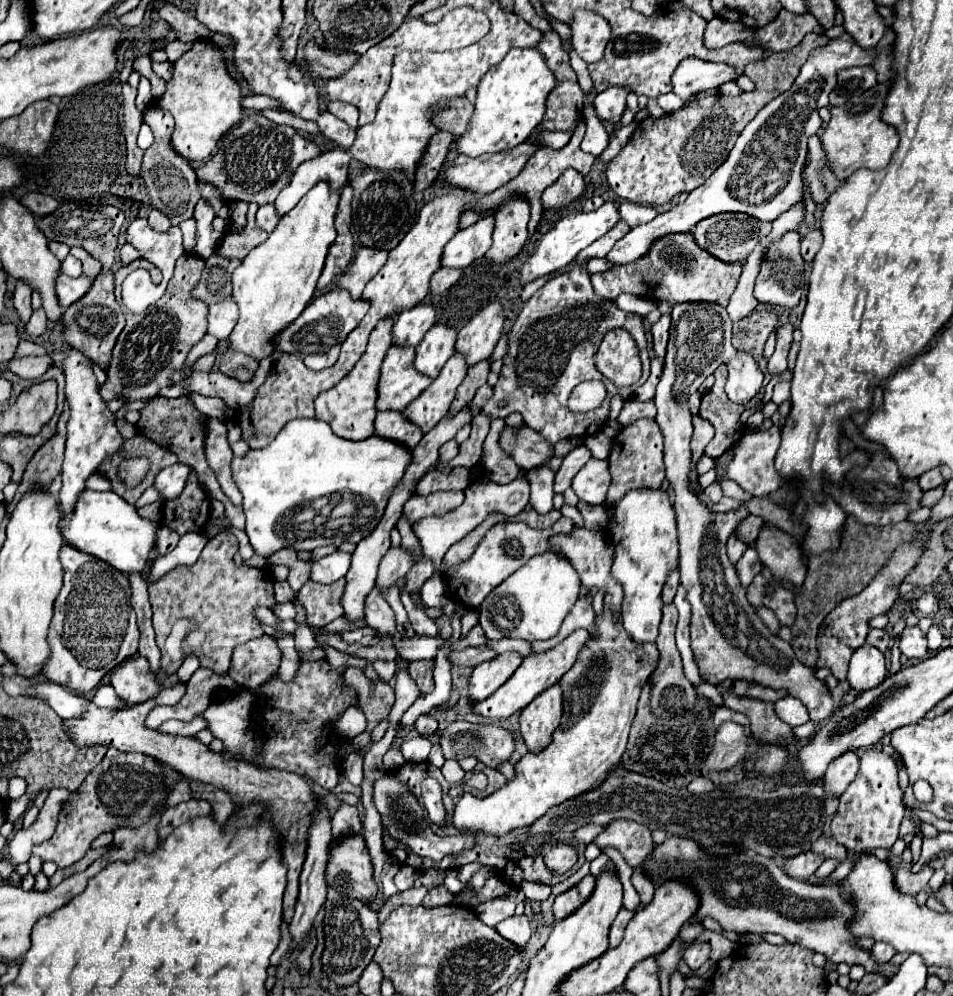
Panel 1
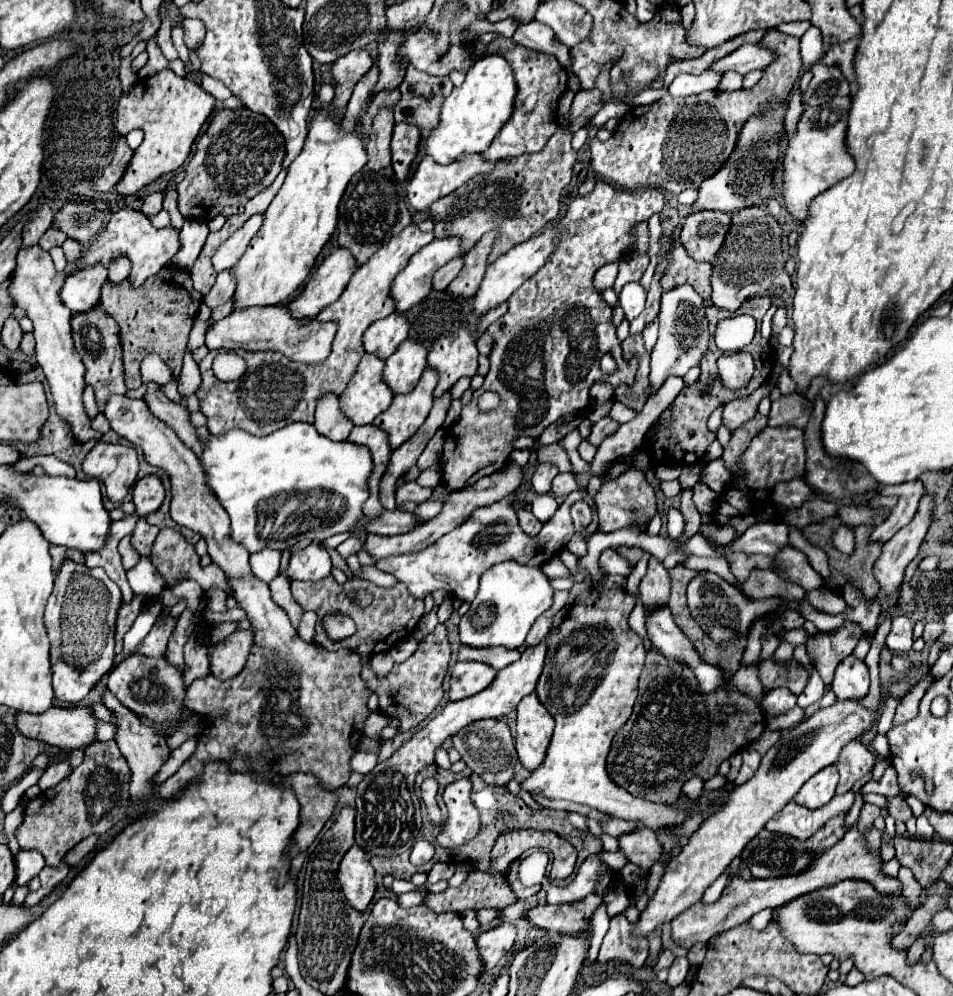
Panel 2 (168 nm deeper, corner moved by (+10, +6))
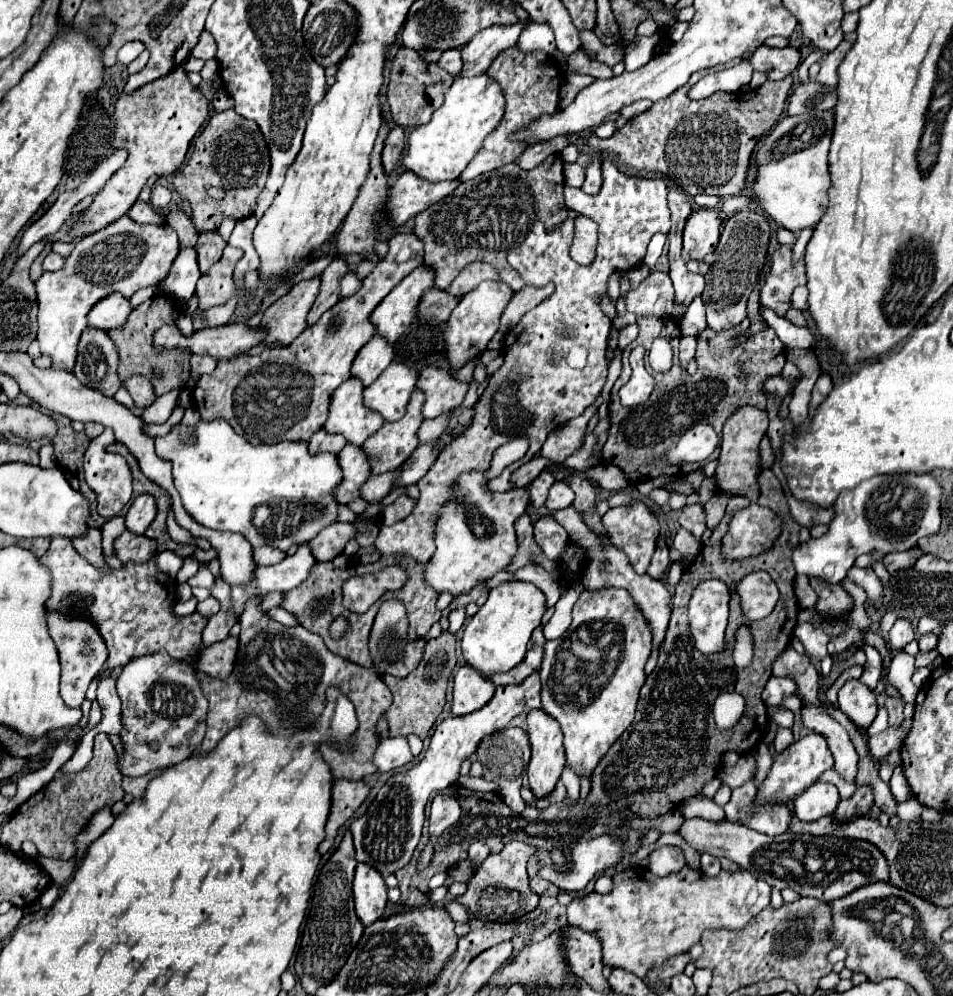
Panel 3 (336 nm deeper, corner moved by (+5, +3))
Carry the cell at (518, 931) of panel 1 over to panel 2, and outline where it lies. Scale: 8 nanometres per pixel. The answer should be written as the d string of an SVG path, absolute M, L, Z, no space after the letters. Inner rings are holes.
M502 921L498 927L480 933L476 943L480 947L480 957L486 971L492 969L512 949L514 939L516 939L516 925L508 921Z

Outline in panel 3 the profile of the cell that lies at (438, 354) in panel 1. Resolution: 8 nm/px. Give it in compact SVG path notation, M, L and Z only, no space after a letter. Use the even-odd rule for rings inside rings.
M393 362L371 386L363 390L363 404L381 414L385 422L397 422L415 390L417 372L403 362Z

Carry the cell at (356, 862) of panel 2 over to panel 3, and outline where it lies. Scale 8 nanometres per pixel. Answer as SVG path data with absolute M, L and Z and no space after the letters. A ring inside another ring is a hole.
M357 864L353 896L355 912L361 918L363 926L369 926L383 916L387 906L387 886L381 874L369 868L369 864Z

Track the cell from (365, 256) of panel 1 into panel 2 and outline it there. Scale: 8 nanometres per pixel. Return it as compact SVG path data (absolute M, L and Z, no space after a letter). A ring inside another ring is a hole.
M332 249L330 255L312 271L304 291L290 301L290 311L294 317L314 317L320 309L332 305L346 289L352 273L356 271L356 261L348 249Z

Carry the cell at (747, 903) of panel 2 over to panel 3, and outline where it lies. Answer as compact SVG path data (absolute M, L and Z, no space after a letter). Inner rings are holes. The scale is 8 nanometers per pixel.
M689 866L665 878L653 876L653 872L645 868L631 868L615 874L613 884L613 892L605 896L591 892L571 902L567 906L569 924L599 936L605 966L633 972L639 978L643 978L653 964L687 952L701 940L703 930L745 928L753 916L769 906L771 896L771 886L743 868L735 872L721 870L715 878Z

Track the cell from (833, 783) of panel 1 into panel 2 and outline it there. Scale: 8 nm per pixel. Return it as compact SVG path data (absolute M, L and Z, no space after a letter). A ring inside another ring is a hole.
M828 765L828 769L822 769L808 783L804 783L804 787L798 791L794 801L798 805L816 809L820 805L826 805L834 797L836 785L838 785L836 765Z

